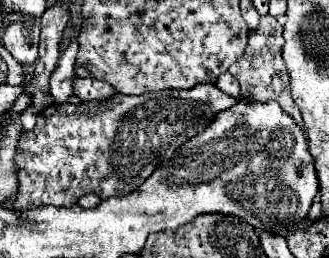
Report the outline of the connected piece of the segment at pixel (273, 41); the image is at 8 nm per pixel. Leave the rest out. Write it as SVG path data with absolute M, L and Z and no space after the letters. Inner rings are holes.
M262 16L260 28L256 32L250 32L250 42L244 50L244 56L236 64L232 64L230 72L238 78L240 88L242 88L242 96L246 100L278 102L282 106L282 110L294 118L296 124L302 124L302 116L290 96L290 76L288 76L286 64L282 60L282 46L284 46L282 26L278 24L278 20L274 16Z

